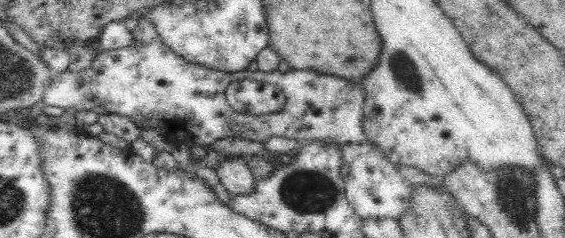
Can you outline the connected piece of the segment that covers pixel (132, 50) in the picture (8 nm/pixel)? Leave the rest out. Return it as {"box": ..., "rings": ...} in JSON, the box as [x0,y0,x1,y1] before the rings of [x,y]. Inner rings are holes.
{"box":[42,17,412,221],"rings":[[[142,17],[137,22],[136,28],[131,31],[137,43],[116,50],[99,51],[90,67],[77,73],[68,70],[60,72],[52,82],[42,98],[42,103],[48,106],[57,106],[65,110],[93,110],[101,114],[118,114],[132,119],[134,125],[142,130],[156,130],[160,135],[172,144],[187,145],[194,152],[204,154],[216,140],[222,140],[227,136],[254,142],[264,142],[274,136],[294,138],[300,143],[304,140],[317,140],[320,143],[330,143],[342,151],[344,163],[345,195],[350,206],[360,219],[390,218],[400,221],[400,218],[410,208],[412,189],[402,175],[398,167],[391,164],[386,156],[370,142],[363,131],[363,106],[366,99],[363,87],[348,79],[319,73],[312,69],[280,72],[279,69],[272,72],[264,72],[260,69],[252,72],[244,69],[238,72],[224,72],[194,64],[178,56],[163,40],[157,36],[157,28]],[[248,78],[257,82],[274,84],[285,96],[286,106],[279,112],[271,114],[252,115],[238,113],[228,105],[225,93],[234,80]]]}

